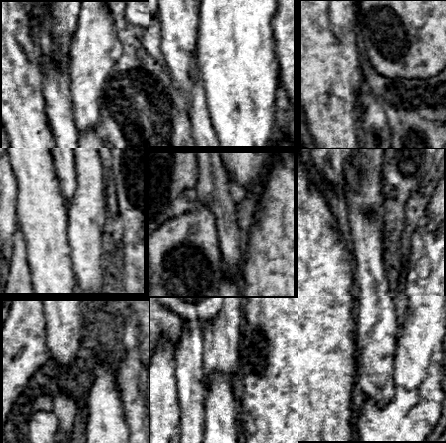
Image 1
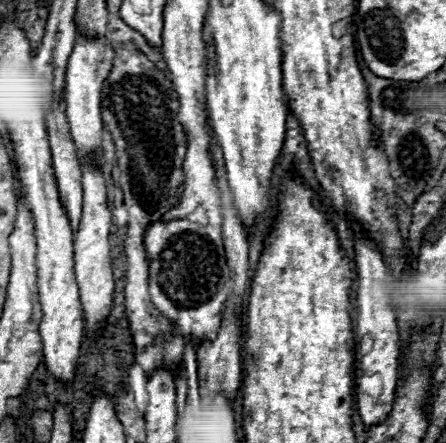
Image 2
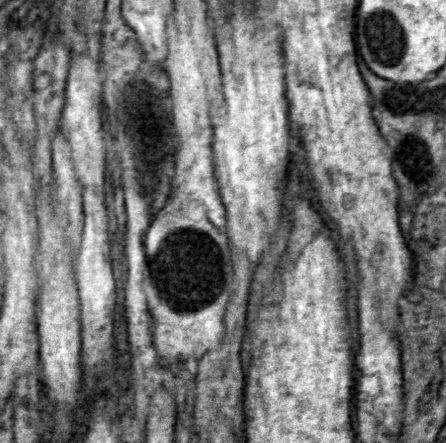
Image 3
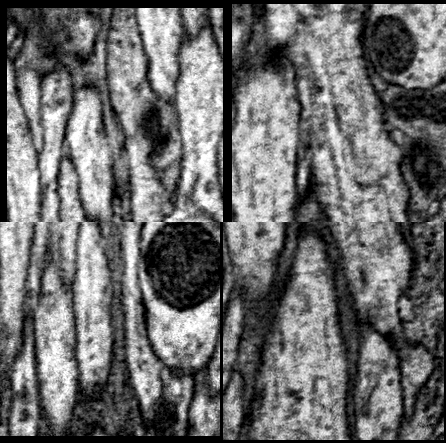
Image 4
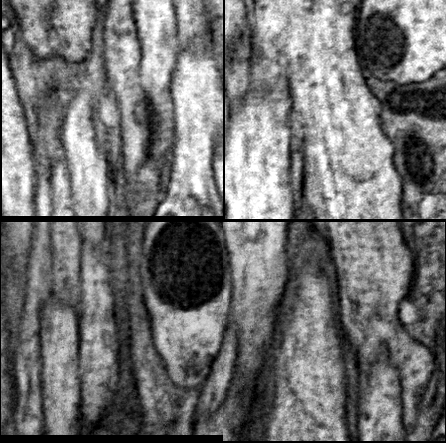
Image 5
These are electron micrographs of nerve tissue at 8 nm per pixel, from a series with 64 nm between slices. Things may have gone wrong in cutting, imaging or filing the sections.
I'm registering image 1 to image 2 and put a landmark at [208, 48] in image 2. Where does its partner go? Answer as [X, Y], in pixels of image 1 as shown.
[204, 46]

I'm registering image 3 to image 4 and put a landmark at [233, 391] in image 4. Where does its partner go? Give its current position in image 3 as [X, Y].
[235, 395]

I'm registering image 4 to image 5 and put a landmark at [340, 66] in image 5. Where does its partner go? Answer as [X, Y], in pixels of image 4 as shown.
[347, 72]

